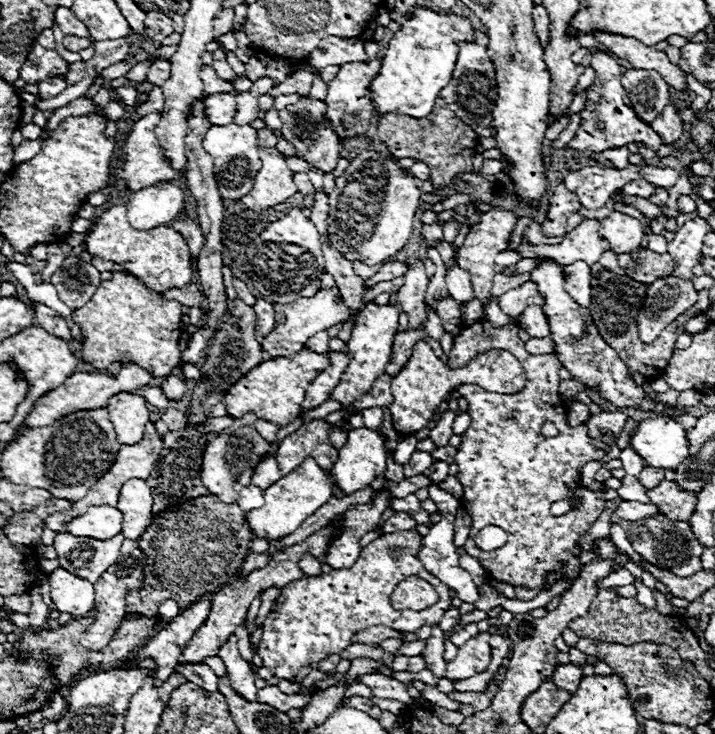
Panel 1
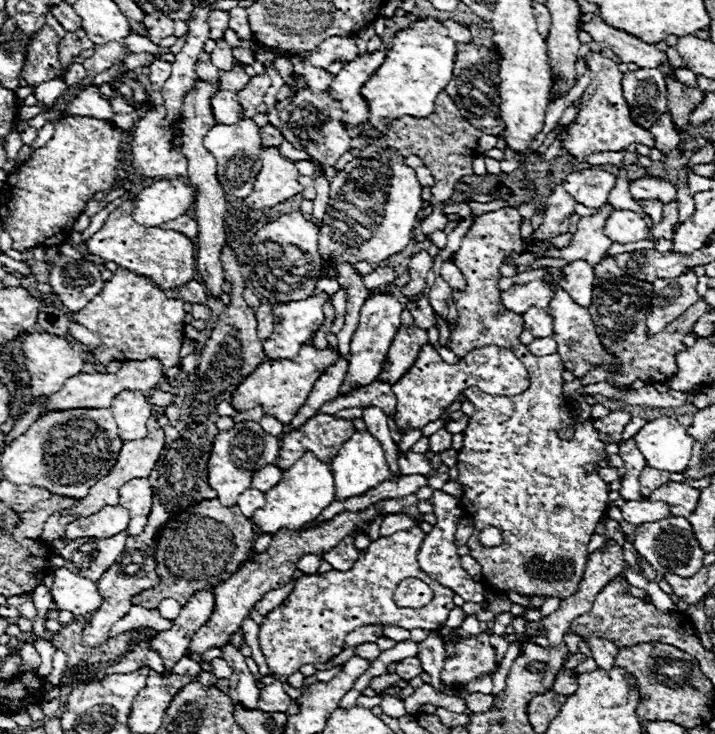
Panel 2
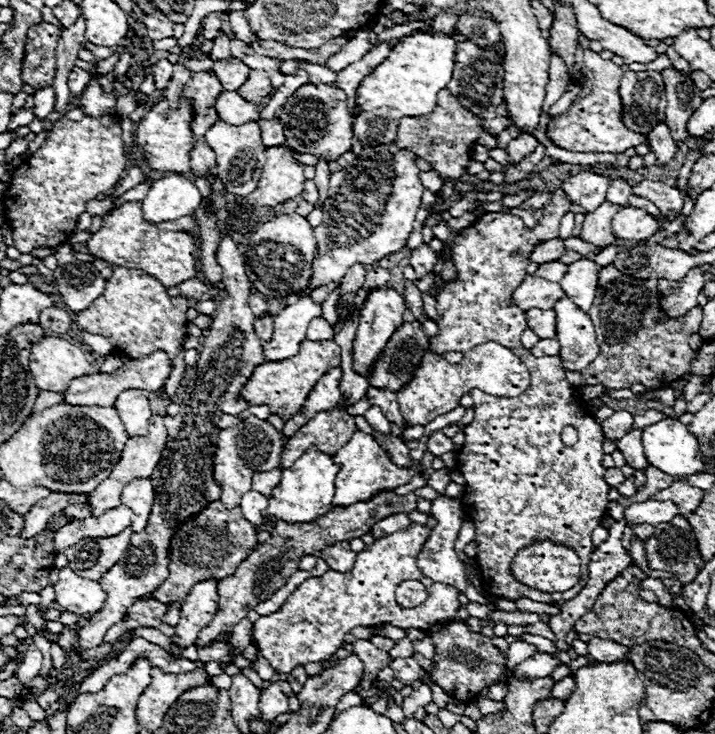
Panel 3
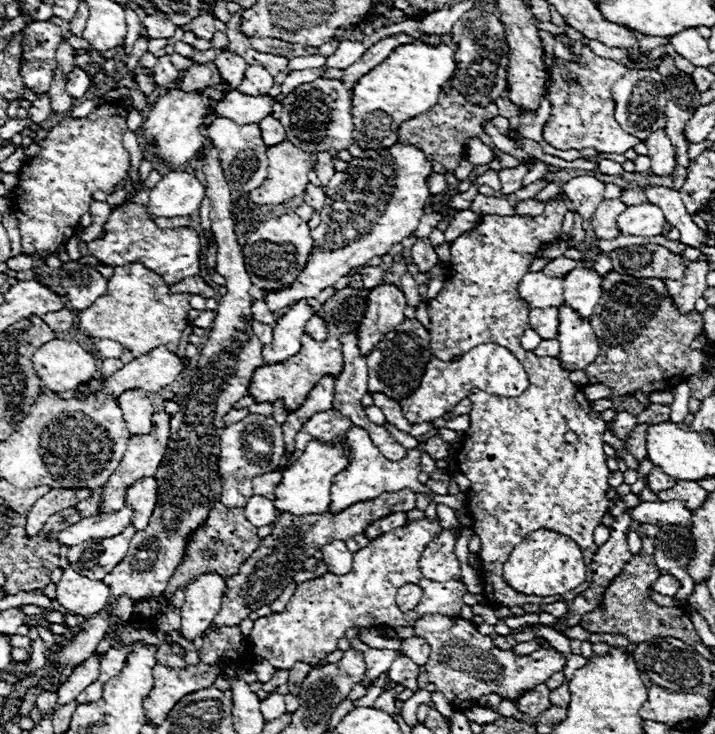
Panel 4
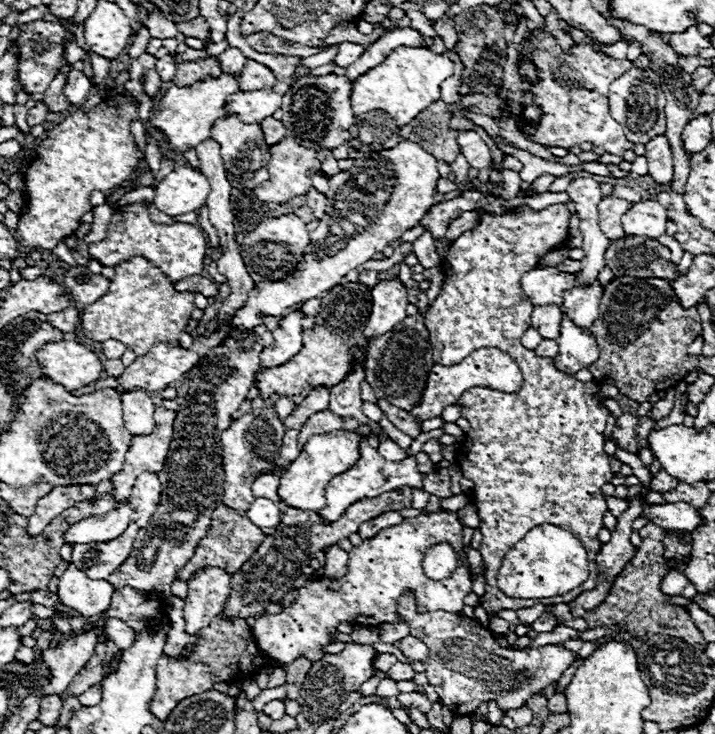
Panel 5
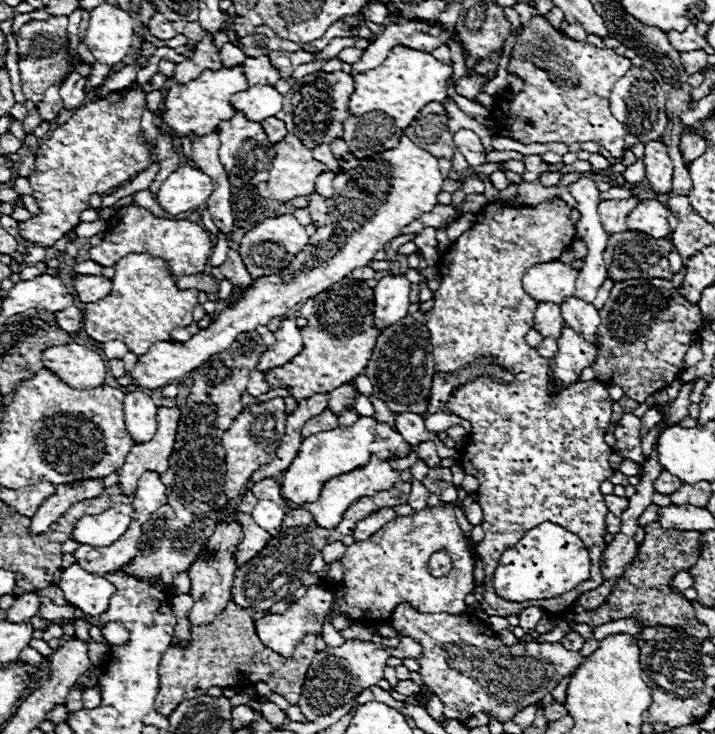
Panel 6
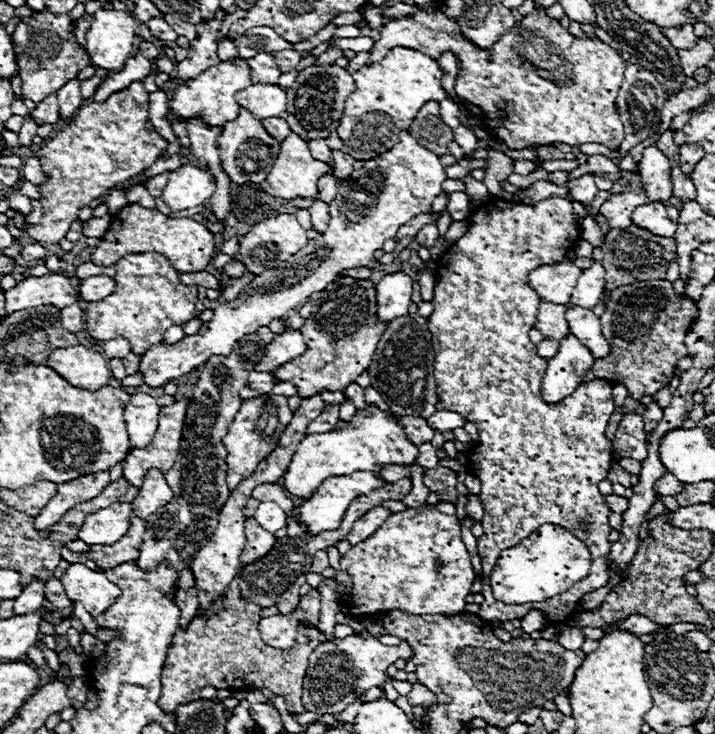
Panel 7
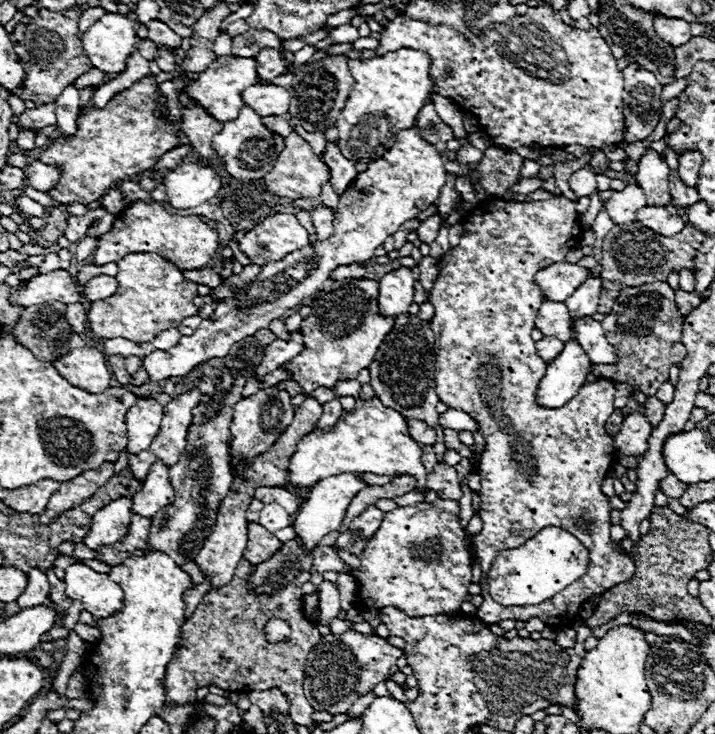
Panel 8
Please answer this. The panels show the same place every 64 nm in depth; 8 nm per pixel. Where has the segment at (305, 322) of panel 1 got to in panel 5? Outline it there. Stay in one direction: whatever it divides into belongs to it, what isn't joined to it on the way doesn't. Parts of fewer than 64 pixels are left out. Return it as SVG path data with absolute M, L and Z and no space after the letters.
M292 310L284 318L280 318L280 326L274 330L274 344L266 346L260 354L262 368L272 368L288 362L294 354L300 352L302 348L302 318L304 312Z

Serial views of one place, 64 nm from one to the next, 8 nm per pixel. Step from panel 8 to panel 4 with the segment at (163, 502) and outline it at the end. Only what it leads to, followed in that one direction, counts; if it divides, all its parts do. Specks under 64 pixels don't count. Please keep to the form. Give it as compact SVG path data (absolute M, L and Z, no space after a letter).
M140 478L136 480L124 496L124 504L132 506L132 526L136 530L144 530L148 526L148 520L152 516L152 510L156 506L156 480L150 478Z

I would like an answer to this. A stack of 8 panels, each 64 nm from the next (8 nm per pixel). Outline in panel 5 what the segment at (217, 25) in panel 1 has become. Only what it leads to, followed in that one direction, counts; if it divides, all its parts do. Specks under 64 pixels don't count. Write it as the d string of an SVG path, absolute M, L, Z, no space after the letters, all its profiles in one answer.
M202 16L190 20L190 22L182 22L176 24L178 32L182 32L184 36L192 36L192 38L200 38L200 40L210 40L210 28L206 24L206 20Z

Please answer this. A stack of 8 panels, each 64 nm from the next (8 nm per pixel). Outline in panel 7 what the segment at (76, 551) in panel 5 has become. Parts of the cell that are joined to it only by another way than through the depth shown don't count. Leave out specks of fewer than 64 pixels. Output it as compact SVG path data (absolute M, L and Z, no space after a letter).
M132 516L132 524L120 542L116 542L112 546L92 546L88 552L84 552L84 556L88 560L92 560L100 570L110 570L124 562L136 560L140 554L138 550L142 544L144 530L146 530L144 522L136 516Z

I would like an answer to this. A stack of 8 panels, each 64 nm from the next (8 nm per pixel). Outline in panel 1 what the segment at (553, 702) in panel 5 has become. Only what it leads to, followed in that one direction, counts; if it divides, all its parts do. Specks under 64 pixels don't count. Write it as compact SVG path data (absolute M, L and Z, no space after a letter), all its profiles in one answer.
M558 664L554 674L552 674L552 680L554 680L556 686L574 694L580 686L582 676L584 676L582 674L582 664Z

